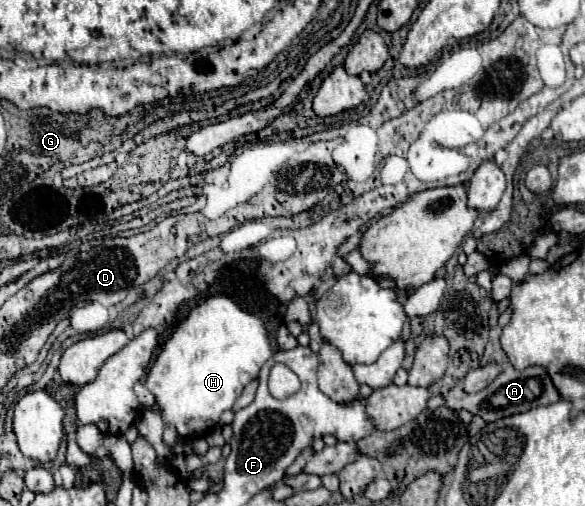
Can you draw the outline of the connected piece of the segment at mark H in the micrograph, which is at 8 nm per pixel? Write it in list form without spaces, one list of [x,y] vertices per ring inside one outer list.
[[[212,296],[202,304],[198,304],[196,308],[192,308],[190,314],[172,332],[172,336],[162,346],[156,362],[148,372],[146,388],[156,396],[166,426],[174,426],[178,434],[184,438],[198,438],[210,432],[210,428],[218,424],[224,410],[230,410],[234,406],[244,386],[258,376],[260,368],[270,356],[272,356],[272,346],[264,322],[234,304],[228,296]]]

